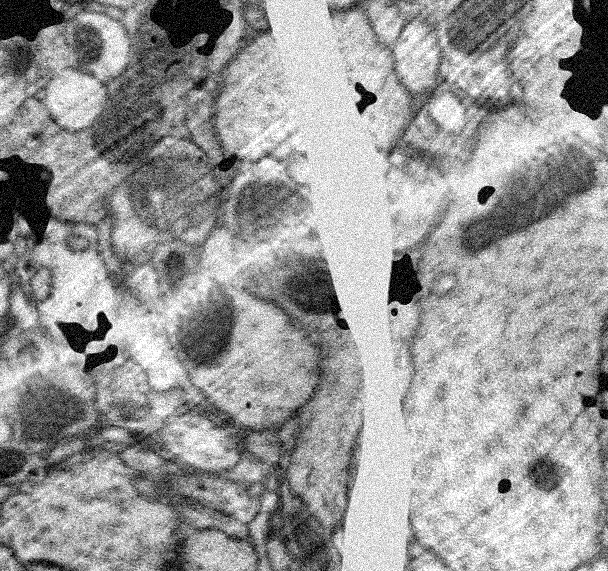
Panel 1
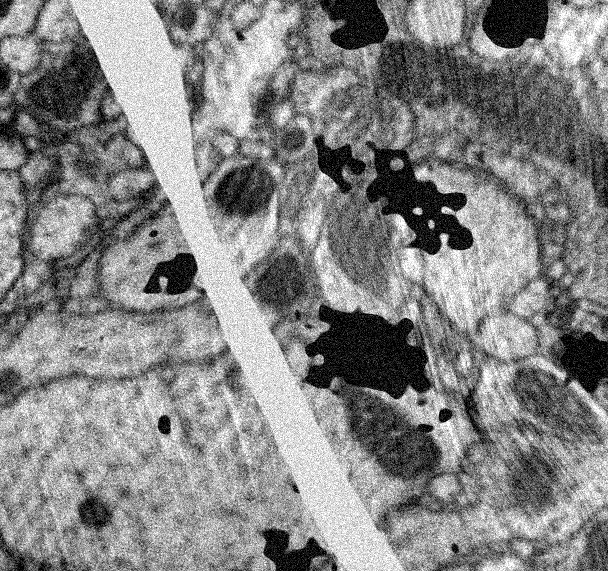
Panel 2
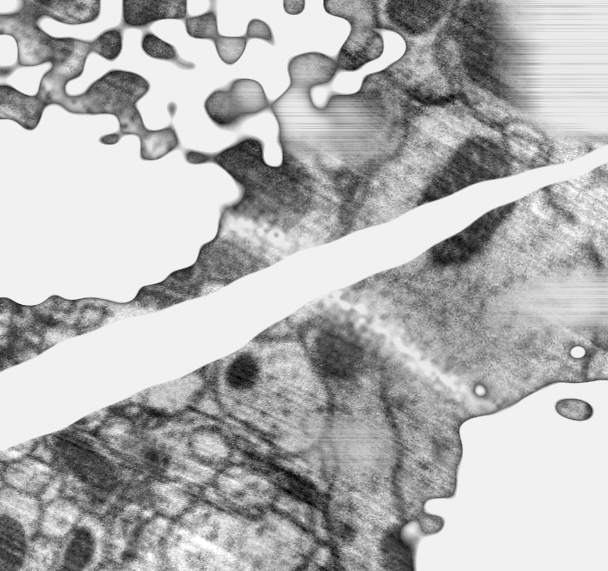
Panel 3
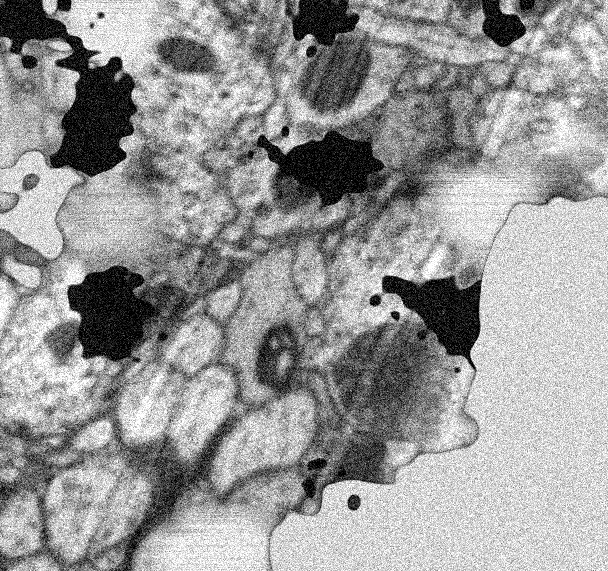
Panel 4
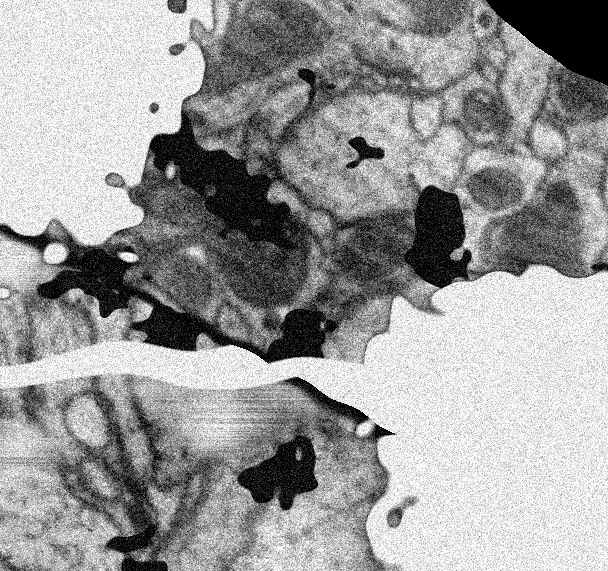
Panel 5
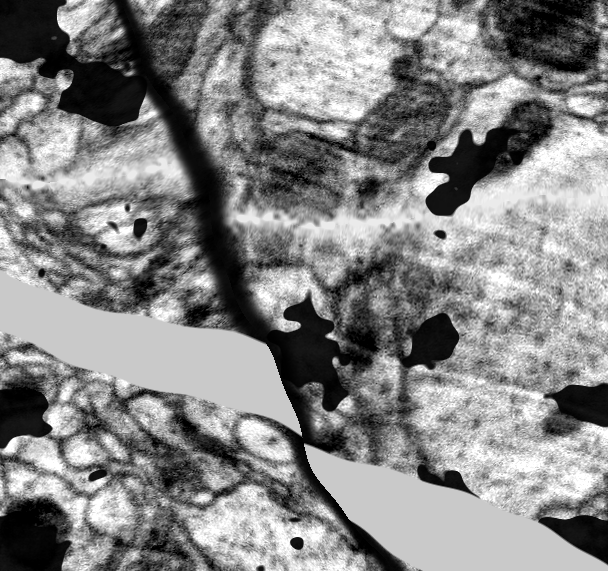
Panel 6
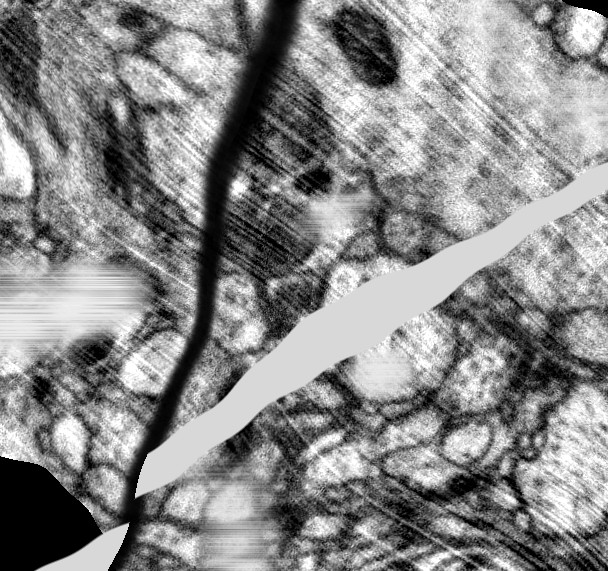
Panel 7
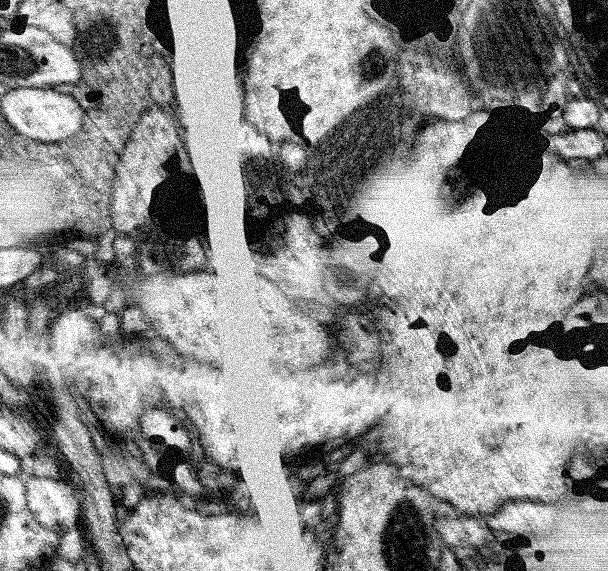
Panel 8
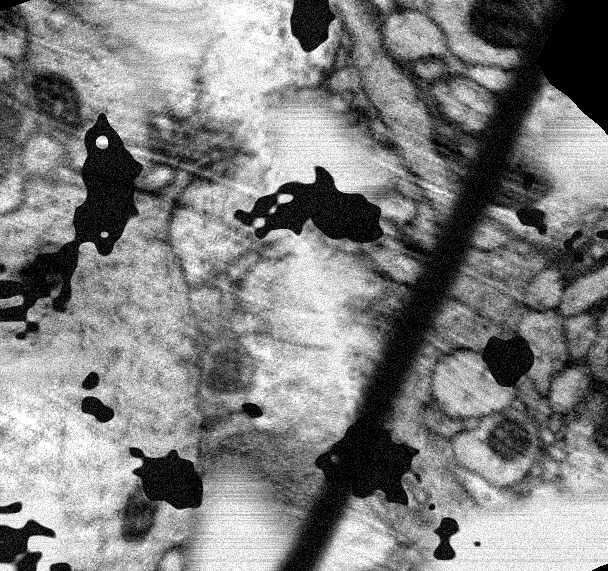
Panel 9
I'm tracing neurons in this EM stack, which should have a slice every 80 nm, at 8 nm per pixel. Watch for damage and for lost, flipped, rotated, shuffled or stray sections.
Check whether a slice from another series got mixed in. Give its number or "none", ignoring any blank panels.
4

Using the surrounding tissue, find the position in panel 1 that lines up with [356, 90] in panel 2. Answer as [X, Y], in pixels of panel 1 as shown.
[137, 185]

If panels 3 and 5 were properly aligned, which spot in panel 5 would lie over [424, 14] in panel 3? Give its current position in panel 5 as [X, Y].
[491, 202]

